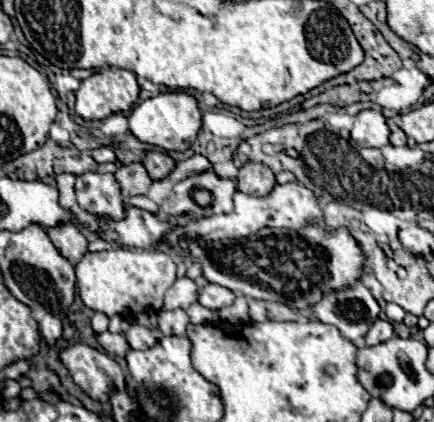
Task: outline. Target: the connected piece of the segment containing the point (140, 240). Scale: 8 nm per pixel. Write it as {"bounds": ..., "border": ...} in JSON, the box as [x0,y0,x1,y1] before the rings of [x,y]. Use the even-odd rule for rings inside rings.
{"bounds":[100,206,172,250],"border":[[[128,206],[126,208],[126,220],[110,222],[100,218],[100,222],[108,224],[114,232],[118,232],[118,244],[120,246],[136,246],[142,250],[152,250],[160,244],[162,236],[172,230],[170,222],[160,222],[154,214]]]}

